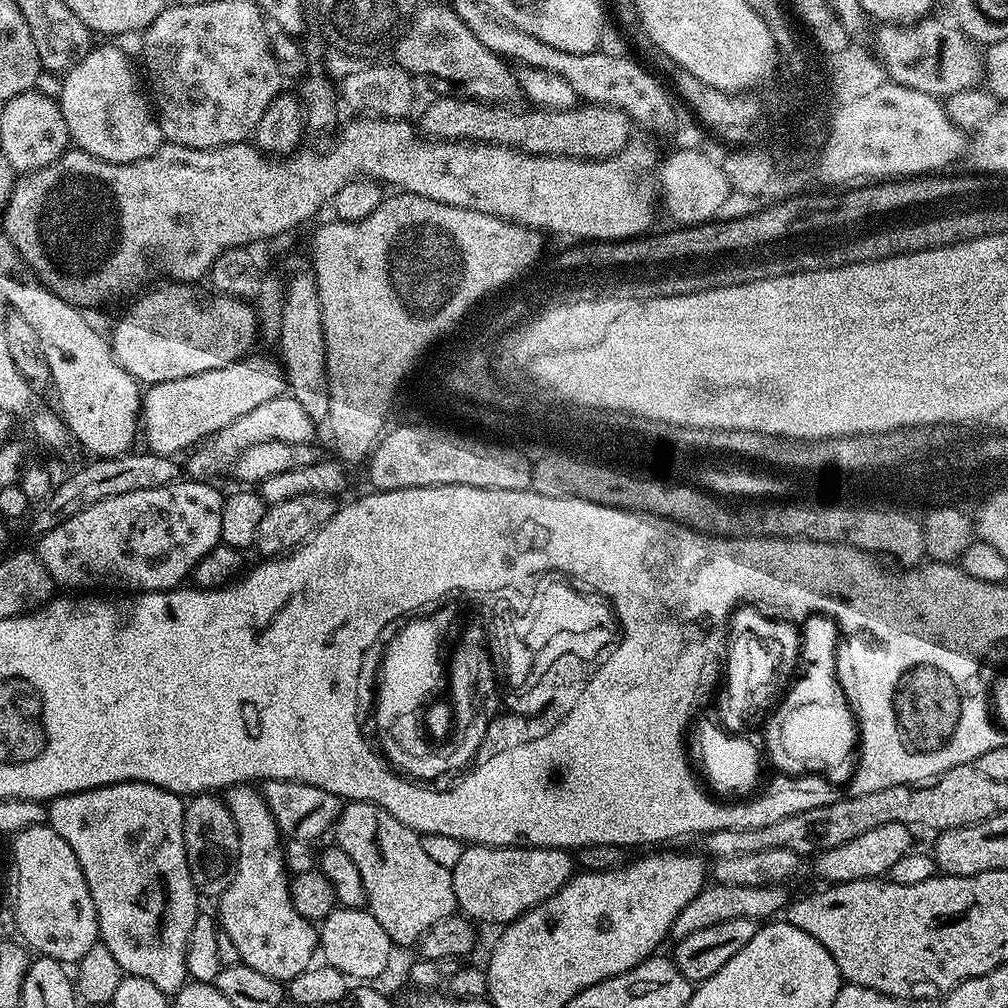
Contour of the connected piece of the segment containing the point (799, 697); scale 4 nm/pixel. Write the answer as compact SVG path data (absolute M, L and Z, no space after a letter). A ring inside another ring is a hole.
M822 618L810 620L806 628L804 678L798 684L774 684L772 692L756 704L762 708L752 722L738 728L714 726L726 738L746 742L756 754L758 776L752 784L742 788L742 807L768 796L770 786L790 770L820 774L828 784L832 784L832 780L852 782L858 774L864 748L860 745L858 710L850 706L846 690L842 690L842 678L838 678L841 649L844 649L844 640L830 622Z

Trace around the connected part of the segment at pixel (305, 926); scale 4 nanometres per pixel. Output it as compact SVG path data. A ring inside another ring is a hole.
M251 783L236 784L223 793L222 799L234 818L240 839L240 853L236 855L236 871L232 873L230 886L226 886L226 890L218 897L219 927L230 934L230 942L234 942L238 950L240 963L250 966L250 970L258 970L258 974L266 974L266 978L287 982L313 967L318 956L317 925L302 918L302 914L294 910L294 902L290 902L290 876L286 871L285 853L282 851L282 833L274 822L270 806L266 806L263 791Z

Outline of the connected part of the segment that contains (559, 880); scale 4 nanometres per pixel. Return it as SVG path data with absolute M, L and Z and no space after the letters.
M474 844L465 847L458 864L451 868L452 885L457 909L465 917L484 924L511 924L534 906L546 902L574 875L574 856L562 848L499 848L493 844Z

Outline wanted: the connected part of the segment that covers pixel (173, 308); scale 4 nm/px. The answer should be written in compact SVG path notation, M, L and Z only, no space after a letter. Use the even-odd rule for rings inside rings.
M168 282L165 288L146 293L110 332L118 362L141 385L170 382L190 374L202 374L202 370L218 370L218 366L226 366L253 351L252 343L258 340L255 307L247 299L200 287L204 286L196 282Z

